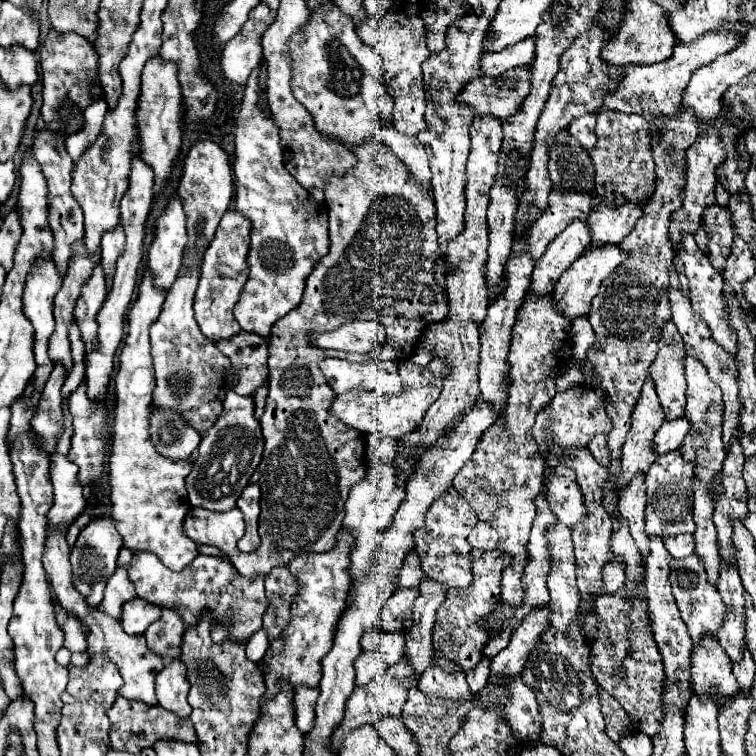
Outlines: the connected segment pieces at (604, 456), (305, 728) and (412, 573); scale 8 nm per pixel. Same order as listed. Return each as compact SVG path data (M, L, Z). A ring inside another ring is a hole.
M596 433L596 435L590 439L588 449L592 451L594 459L596 459L600 465L604 465L604 467L610 465L610 451L608 451L608 447L606 447L606 435Z
M298 689L294 703L296 703L296 725L302 733L308 733L314 727L314 707L320 691L318 689Z
M410 551L410 553L406 555L402 573L400 573L400 577L396 579L396 587L412 587L412 585L420 585L424 579L426 579L426 575L424 575L424 571L420 569L420 561L418 561L416 553Z

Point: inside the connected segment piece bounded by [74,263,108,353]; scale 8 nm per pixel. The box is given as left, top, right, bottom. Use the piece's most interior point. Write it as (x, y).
(93, 296)

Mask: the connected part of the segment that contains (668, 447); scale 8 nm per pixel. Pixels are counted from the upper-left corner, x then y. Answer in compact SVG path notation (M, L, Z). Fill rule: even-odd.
M686 417L664 421L664 425L658 429L654 437L654 449L658 449L658 455L680 449L682 439L688 429L690 429L690 423L686 421Z

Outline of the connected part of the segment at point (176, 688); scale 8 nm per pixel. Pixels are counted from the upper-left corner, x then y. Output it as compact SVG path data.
M180 659L168 661L166 667L156 675L158 703L178 717L188 717L192 711L188 703L188 691L190 683L186 679L184 663Z

